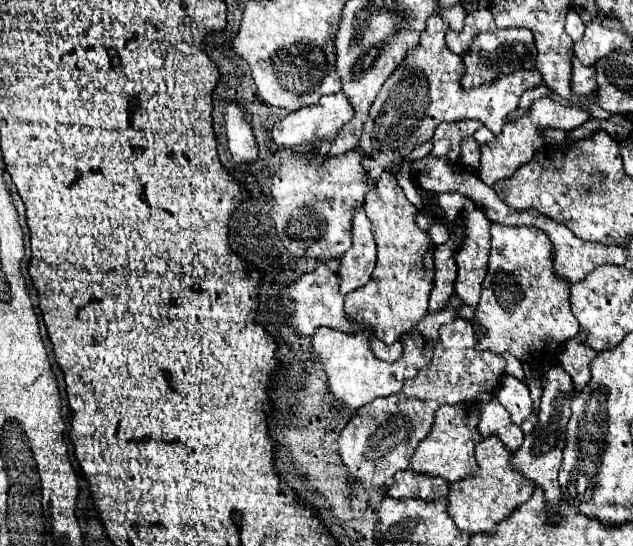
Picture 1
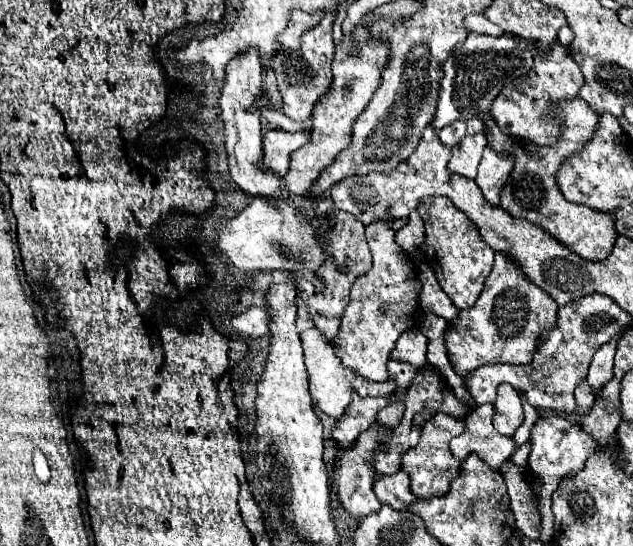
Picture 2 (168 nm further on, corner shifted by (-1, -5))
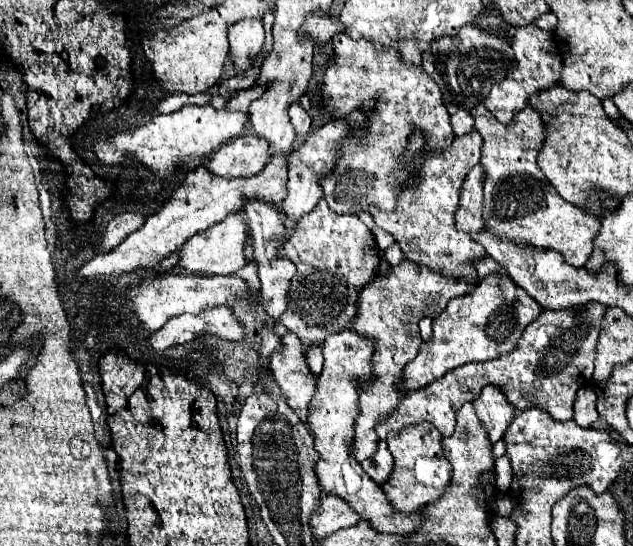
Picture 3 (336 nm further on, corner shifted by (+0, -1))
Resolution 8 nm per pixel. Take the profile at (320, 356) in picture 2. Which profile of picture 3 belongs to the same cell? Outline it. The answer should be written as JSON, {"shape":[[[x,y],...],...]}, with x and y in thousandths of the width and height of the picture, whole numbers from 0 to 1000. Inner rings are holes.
{"shape":[[[452,610],[445,621],[449,636],[442,647],[430,650],[427,676],[436,690],[455,742],[474,760],[477,771],[487,764],[487,731],[499,723],[502,694],[490,679],[487,647],[477,639],[474,621],[468,614]]]}

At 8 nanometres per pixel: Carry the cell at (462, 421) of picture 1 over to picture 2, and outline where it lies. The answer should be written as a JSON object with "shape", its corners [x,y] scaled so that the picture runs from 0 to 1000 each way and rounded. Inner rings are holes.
{"shape":[[[703,756],[687,760],[678,771],[671,771],[659,815],[646,819],[633,833],[633,859],[646,866],[649,903],[656,910],[681,914],[681,910],[697,910],[709,899],[709,888],[712,888],[716,874],[722,874],[722,863],[725,863],[725,852],[728,852],[728,848],[722,848],[722,841],[716,841],[716,833],[709,833],[709,808],[719,797],[725,797],[728,789],[731,789],[728,767],[716,767]]]}

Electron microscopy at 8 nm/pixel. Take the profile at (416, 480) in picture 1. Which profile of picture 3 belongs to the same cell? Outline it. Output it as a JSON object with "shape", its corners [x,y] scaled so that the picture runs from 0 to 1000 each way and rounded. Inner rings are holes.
{"shape":[[[600,808],[597,826],[591,830],[591,837],[585,837],[585,841],[578,841],[572,848],[572,859],[585,870],[585,877],[591,885],[600,888],[619,866],[619,848],[622,848],[622,841],[619,841],[619,833],[616,833],[616,826],[610,819],[610,808]]]}

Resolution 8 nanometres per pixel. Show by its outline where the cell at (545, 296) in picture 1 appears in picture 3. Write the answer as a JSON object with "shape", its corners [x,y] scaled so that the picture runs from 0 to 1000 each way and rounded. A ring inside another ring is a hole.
{"shape":[[[771,504],[771,511],[755,518],[752,529],[739,533],[739,540],[714,548],[701,573],[686,584],[686,617],[667,628],[657,658],[638,672],[638,709],[667,712],[720,672],[746,661],[784,658],[812,643],[828,599],[834,599],[834,592],[840,592],[856,570],[859,562],[806,507],[803,518],[790,518],[790,504]]]}

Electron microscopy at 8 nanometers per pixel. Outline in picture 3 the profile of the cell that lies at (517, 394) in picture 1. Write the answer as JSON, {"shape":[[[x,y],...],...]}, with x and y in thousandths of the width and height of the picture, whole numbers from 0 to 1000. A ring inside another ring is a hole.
{"shape":[[[771,705],[761,712],[758,731],[749,734],[752,760],[765,786],[771,789],[771,800],[777,811],[796,800],[796,786],[803,786],[803,775],[809,775],[809,760],[815,749],[809,749],[809,738],[796,731],[796,720],[790,720],[790,709]]]}

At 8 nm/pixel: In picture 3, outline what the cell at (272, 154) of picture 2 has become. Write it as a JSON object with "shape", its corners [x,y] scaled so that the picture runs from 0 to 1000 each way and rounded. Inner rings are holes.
{"shape":[[[385,247],[351,266],[348,277],[338,280],[338,288],[325,306],[338,321],[348,321],[357,328],[398,324],[423,302],[427,288],[430,284],[417,255],[411,255],[408,247]]]}

